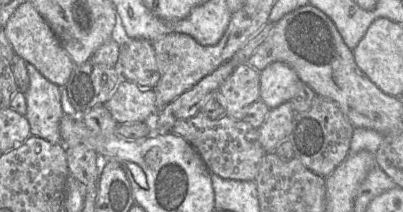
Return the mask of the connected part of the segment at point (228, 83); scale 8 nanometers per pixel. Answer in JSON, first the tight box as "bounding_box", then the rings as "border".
{"bounding_box":[219,63,260,120],"border":[[[247,63],[235,67],[219,89],[225,115],[244,120],[249,108],[260,99],[260,72]]]}

